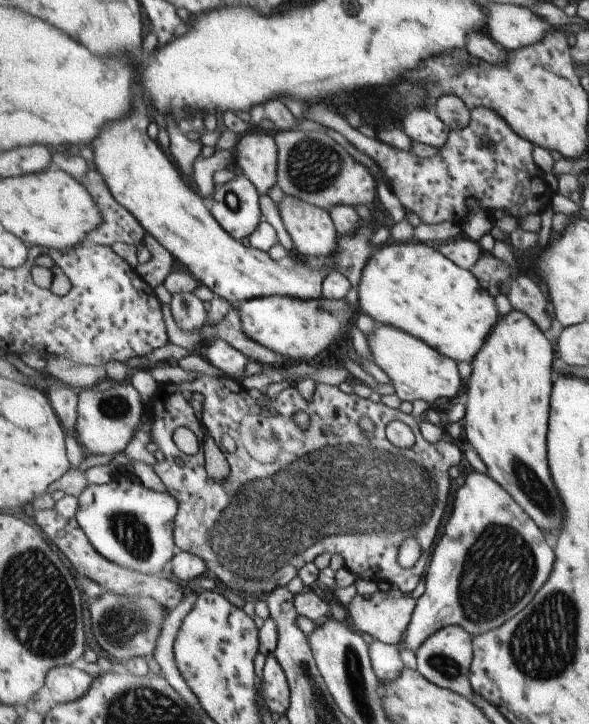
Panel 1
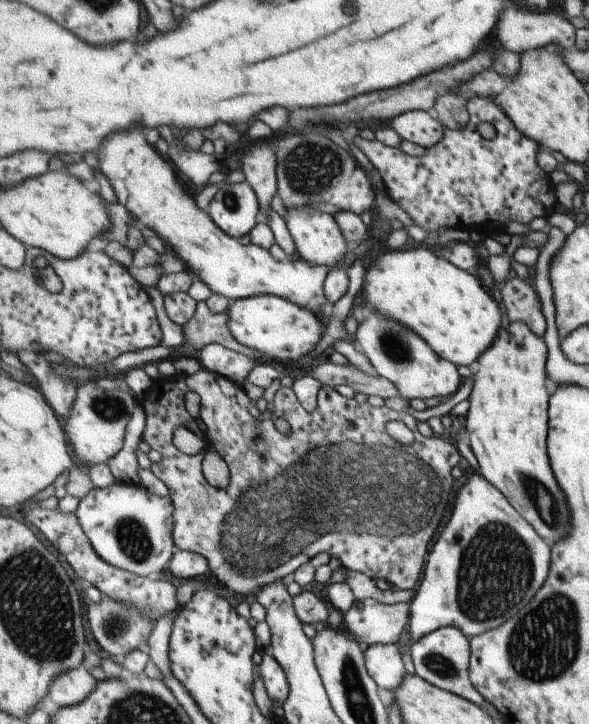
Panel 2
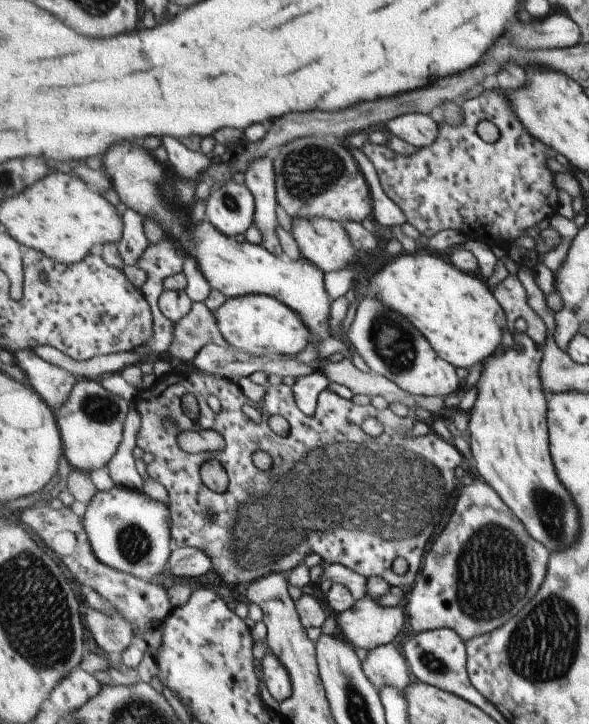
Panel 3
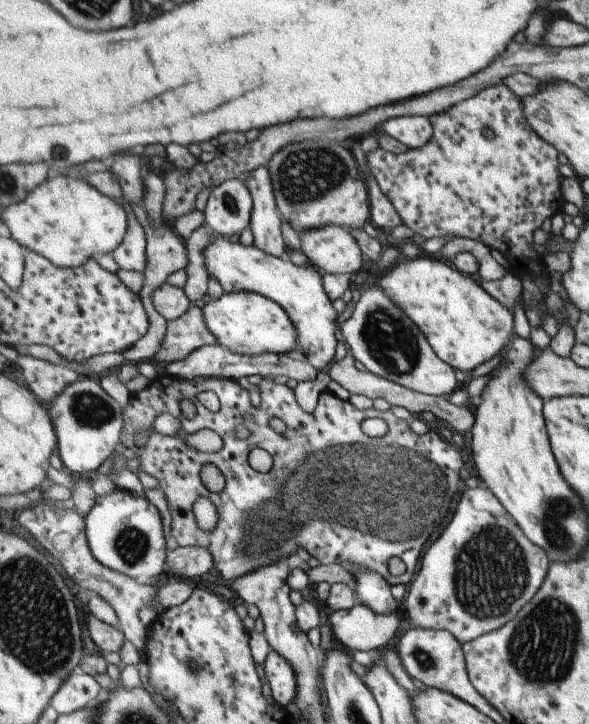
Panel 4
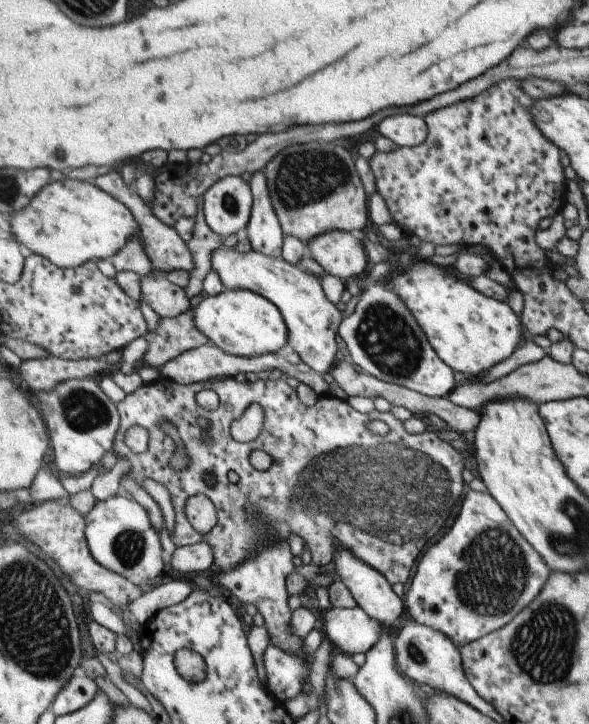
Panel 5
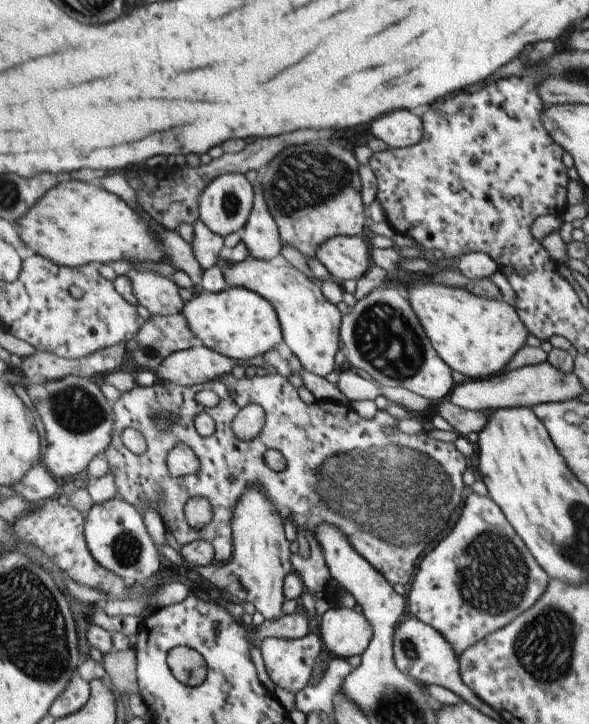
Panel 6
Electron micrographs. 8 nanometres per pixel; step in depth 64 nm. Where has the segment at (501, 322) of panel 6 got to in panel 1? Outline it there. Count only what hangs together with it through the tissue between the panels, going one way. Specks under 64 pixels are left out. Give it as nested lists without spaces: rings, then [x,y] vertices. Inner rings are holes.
[[[418,240],[387,244],[369,260],[365,268],[365,277],[361,284],[361,299],[359,312],[365,313],[372,320],[379,321],[385,326],[395,326],[403,332],[426,341],[433,348],[459,362],[471,363],[479,354],[490,338],[491,332],[499,322],[499,310],[495,297],[479,284],[479,280],[466,268],[461,268],[450,257],[445,256],[439,249],[427,246]]]

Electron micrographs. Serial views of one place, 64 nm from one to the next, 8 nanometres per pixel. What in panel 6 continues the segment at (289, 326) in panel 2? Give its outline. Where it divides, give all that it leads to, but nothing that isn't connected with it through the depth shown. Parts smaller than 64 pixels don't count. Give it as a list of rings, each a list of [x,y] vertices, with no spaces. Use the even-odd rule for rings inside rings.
[[[231,287],[218,292],[203,292],[189,297],[182,312],[190,322],[191,332],[199,336],[200,344],[231,360],[248,361],[255,356],[264,356],[278,347],[284,347],[282,321],[278,310],[270,300],[247,287]]]

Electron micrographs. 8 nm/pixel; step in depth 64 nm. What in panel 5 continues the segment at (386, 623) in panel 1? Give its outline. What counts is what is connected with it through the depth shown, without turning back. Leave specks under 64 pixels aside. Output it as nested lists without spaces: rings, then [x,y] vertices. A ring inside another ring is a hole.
[[[359,605],[355,608],[331,606],[324,620],[323,633],[345,655],[369,652],[383,634],[381,622],[371,618]]]

